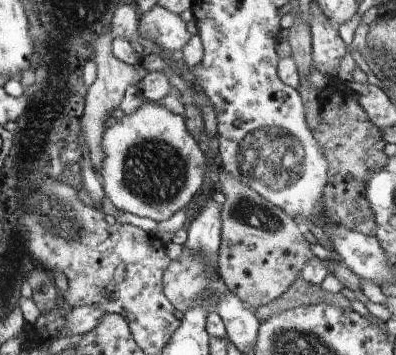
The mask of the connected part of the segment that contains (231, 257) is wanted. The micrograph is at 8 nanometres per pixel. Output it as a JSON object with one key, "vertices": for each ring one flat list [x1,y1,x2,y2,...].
{"vertices":[[223,170,218,176,222,182,222,192,226,200,222,208,222,244,217,256,219,274,231,290,249,307,256,308,278,299,292,284,300,279,301,272,313,258,311,246,301,234,294,218,289,218,282,208,271,204,265,197,249,188,248,184,237,180]]}

